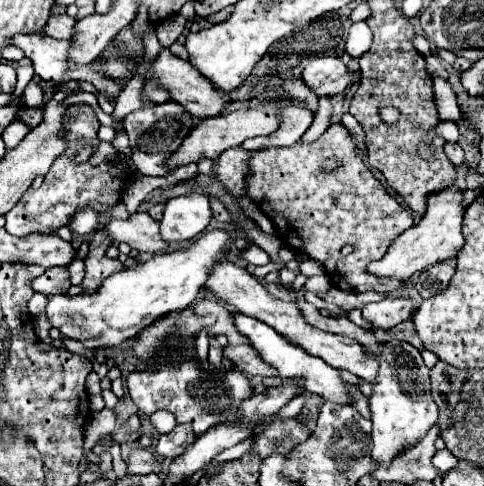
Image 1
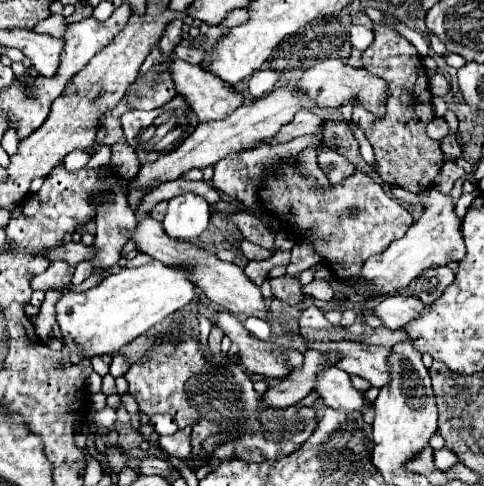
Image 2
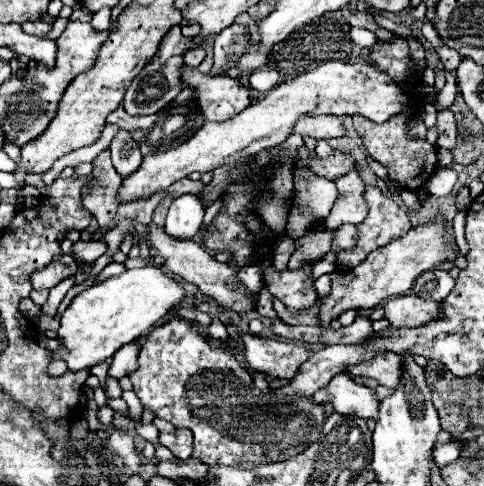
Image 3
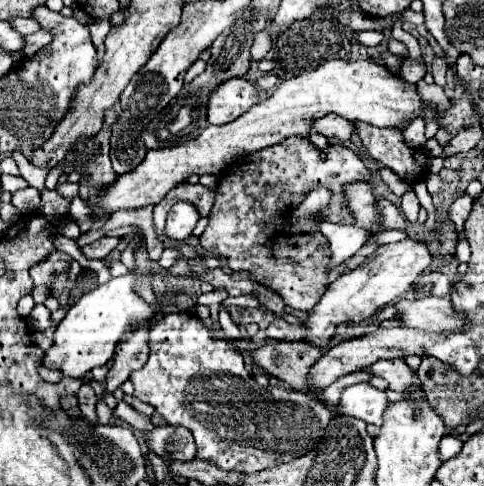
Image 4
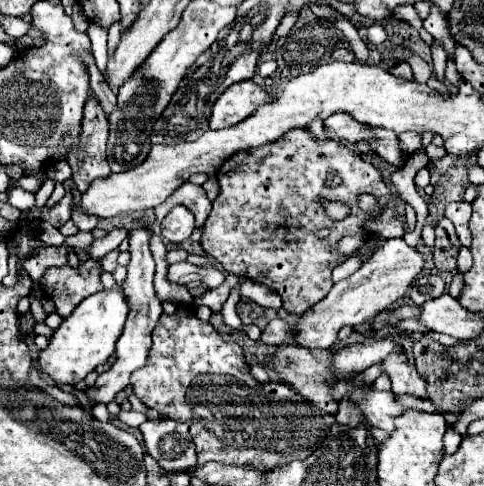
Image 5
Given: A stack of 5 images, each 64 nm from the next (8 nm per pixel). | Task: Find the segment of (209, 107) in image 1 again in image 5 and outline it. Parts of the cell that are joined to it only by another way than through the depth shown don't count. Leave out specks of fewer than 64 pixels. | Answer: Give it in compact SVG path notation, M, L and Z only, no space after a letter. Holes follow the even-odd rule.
M246 80L234 84L216 100L210 116L210 128L234 126L252 116L252 112L256 112L258 106L268 102L270 102L268 92L256 82Z

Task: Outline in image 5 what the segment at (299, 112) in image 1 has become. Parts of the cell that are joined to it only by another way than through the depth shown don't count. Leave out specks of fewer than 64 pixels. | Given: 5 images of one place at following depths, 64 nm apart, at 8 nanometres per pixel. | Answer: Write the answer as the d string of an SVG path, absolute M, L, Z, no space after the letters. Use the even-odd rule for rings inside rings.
M336 112L324 120L324 128L330 132L332 138L348 140L348 142L368 142L372 140L372 130L368 124L360 124L352 120L346 112Z

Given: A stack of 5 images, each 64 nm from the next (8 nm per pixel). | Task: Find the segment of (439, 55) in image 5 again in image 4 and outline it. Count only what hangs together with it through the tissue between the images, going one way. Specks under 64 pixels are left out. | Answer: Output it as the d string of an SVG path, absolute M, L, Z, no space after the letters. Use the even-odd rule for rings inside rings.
M434 56L434 62L432 62L432 76L436 80L438 86L446 86L446 70L448 70L448 64L442 56Z

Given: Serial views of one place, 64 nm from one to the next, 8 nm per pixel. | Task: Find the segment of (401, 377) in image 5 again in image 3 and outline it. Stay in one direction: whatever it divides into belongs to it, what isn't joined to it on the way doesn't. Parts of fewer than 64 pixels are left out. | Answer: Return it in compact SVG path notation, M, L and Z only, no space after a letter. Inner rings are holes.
M386 352L386 354L378 354L374 360L366 360L356 366L350 366L348 374L370 376L386 388L396 388L396 384L400 382L400 366L402 366L400 356L394 352Z

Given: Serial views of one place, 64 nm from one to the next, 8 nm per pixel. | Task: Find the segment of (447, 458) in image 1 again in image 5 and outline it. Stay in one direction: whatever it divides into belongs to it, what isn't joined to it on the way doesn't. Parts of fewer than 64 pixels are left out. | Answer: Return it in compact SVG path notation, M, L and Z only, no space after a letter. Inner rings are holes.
M448 428L446 436L444 436L444 452L446 454L454 454L458 450L458 446L460 446L460 440L462 440L462 436L456 430Z

